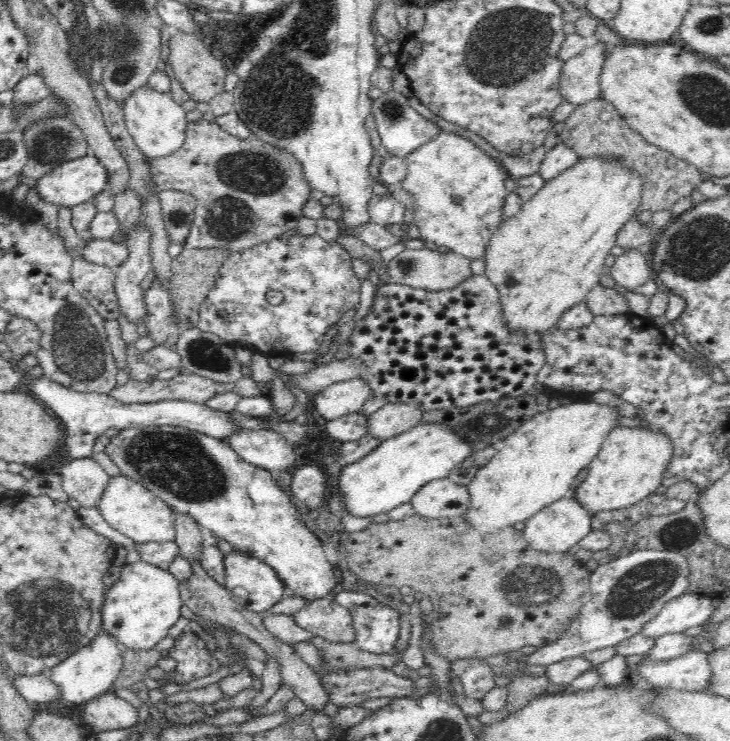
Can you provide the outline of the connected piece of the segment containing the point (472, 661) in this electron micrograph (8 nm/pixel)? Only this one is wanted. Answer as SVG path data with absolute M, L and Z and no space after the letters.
M469 658L451 662L451 684L457 694L481 701L489 690L496 688L495 667L488 666L482 659Z

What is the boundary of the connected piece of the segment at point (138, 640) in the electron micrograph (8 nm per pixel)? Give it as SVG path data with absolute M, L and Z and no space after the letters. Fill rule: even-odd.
M142 561L126 563L120 580L106 589L101 615L103 632L118 639L123 648L153 649L162 638L169 636L168 630L181 617L183 600L179 584L168 570Z

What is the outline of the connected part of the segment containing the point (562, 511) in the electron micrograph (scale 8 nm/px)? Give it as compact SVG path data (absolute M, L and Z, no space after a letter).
M568 495L548 506L525 521L523 536L527 544L537 552L553 554L567 552L579 544L592 530L592 513L584 508L574 496Z

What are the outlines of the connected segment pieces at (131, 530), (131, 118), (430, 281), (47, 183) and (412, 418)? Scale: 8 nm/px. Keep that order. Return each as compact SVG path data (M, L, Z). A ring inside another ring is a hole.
M122 474L116 477L110 476L110 482L102 492L100 500L96 502L96 507L111 528L132 539L134 543L166 543L176 539L177 531L172 507L151 490L130 480L127 476Z
M145 85L138 88L134 94L130 94L130 98L123 104L127 130L132 135L136 146L149 161L168 156L184 144L189 124L186 120L187 113L182 109L181 104L172 99L169 91L166 93L157 92Z
M405 249L399 255L387 263L387 273L391 276L391 282L405 284L414 288L429 289L438 292L439 289L456 288L458 284L468 280L472 276L472 259L456 254L454 251L438 252L437 249Z
M88 154L82 158L69 160L64 164L58 165L58 168L54 168L54 170L41 176L38 179L36 188L40 197L46 203L52 203L58 207L67 206L72 208L77 204L91 201L92 198L107 189L108 184L109 177L106 167L102 163L98 163L98 157L96 155Z
M388 403L368 418L368 434L382 440L402 434L418 426L426 410L420 405Z

